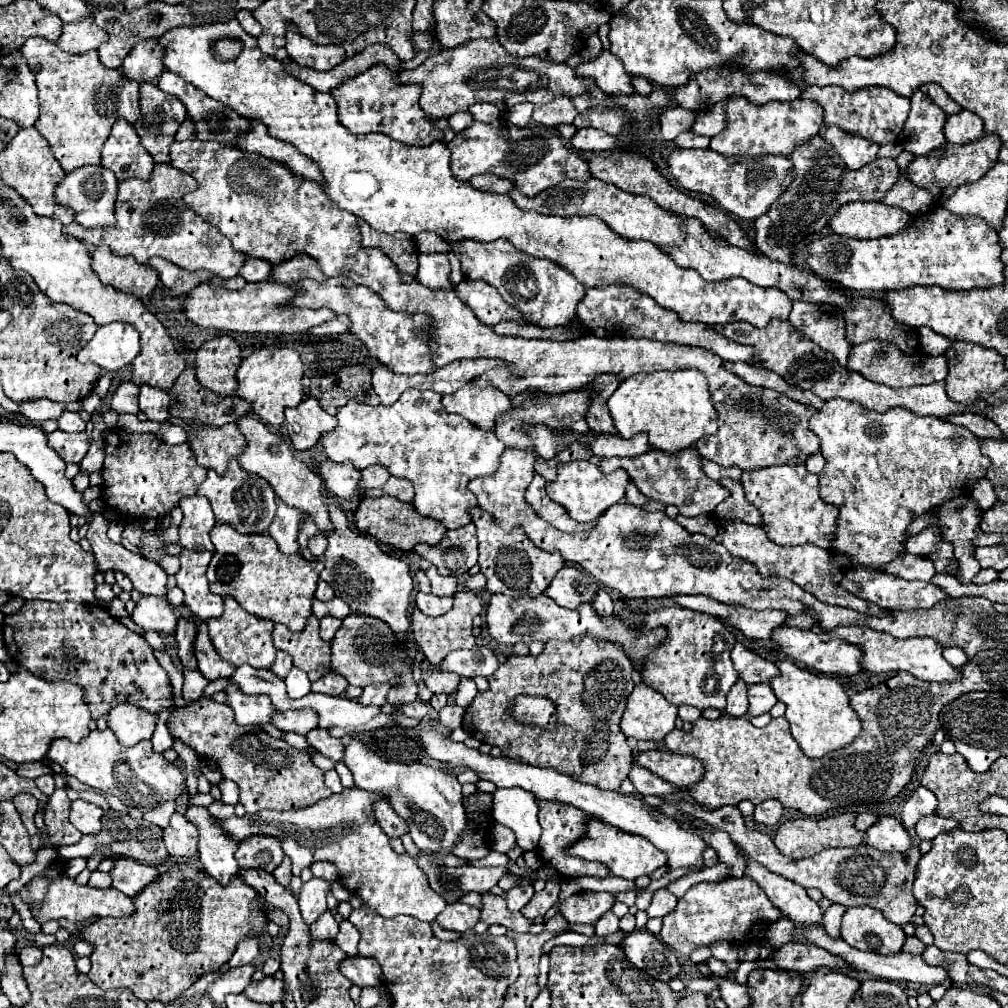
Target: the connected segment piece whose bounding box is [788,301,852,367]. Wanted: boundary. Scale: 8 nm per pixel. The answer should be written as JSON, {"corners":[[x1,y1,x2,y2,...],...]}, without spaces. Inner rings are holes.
{"corners":[[794,301,788,321,808,339,818,343,824,351,830,351,842,367,846,365,852,345,846,341,844,335,844,317,840,307,828,303,814,305]]}

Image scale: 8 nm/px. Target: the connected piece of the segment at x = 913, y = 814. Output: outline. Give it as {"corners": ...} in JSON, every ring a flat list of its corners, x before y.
{"corners":[[918,787,914,791,914,795,906,801,906,805,902,809,900,821,902,821,902,825,906,829,912,829,918,823,920,817,934,815,936,813,936,807,938,807,936,795,930,789,926,789,926,787]]}

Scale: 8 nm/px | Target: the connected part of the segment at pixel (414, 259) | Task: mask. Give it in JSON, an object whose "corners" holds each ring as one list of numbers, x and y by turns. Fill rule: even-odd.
{"corners":[[358,219,358,227,362,231,362,243,364,247,378,247,384,253,390,255,390,259,398,265,398,269,402,273,408,273,412,277,416,277,418,271,418,247,414,237,404,235,404,233,396,233,396,235,388,235,388,233,378,233,374,231,364,219]]}

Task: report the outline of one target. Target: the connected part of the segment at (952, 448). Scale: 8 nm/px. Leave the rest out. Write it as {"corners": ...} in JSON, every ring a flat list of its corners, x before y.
{"corners":[[830,399,814,413,810,427,818,435,826,459,824,469,818,475,820,495,826,503,834,503,840,509,834,551,852,559,850,565,854,567,866,565,880,569,880,565,896,559,906,549,906,527,912,519,952,497,970,495,974,487,972,483,982,479,990,467,990,459,980,453,978,439,968,429,932,415,916,415,906,409,876,413,854,401]]}

